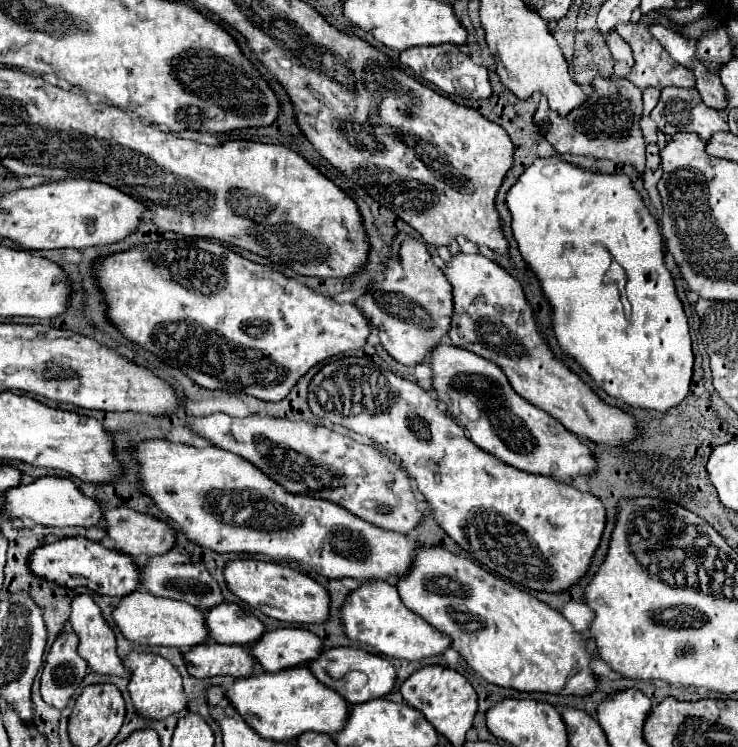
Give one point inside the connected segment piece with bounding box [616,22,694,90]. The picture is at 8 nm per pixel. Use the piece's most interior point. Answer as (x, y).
(653, 68)

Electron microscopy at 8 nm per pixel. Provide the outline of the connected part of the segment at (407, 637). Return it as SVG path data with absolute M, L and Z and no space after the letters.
M386 580L362 582L362 586L352 590L340 608L340 620L342 620L344 634L350 640L372 646L376 652L390 658L422 660L422 658L440 654L450 646L450 638L440 634L428 622L424 622L418 614L408 610L400 602L396 586L388 584Z

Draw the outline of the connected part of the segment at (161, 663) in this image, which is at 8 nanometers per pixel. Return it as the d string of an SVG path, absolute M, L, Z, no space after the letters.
M132 652L128 654L128 658L124 660L124 666L132 672L128 690L130 690L130 698L134 704L134 710L140 718L146 720L164 720L172 714L178 714L186 708L186 696L182 690L182 678L178 674L178 670L164 660L162 656L156 654L146 654L146 652Z

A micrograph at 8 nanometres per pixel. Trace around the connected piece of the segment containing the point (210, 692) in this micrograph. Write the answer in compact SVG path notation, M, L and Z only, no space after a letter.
M208 686L206 688L206 698L208 698L208 706L216 706L220 704L222 708L226 708L226 698L224 698L224 688L220 686Z

